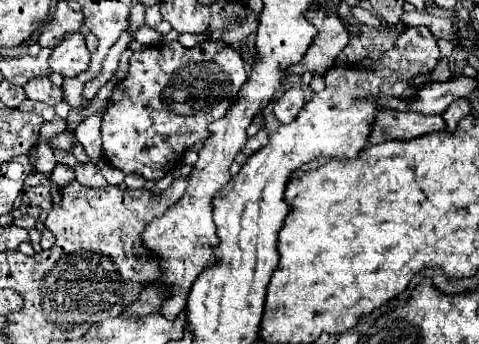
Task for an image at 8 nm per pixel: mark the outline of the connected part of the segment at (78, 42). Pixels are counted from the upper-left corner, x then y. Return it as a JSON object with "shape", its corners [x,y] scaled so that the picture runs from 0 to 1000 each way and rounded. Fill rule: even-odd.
{"shape":[[[169,93],[144,99],[119,140],[111,140],[102,186],[106,203],[127,221],[165,221],[186,192],[186,145],[177,140],[177,105]]]}

